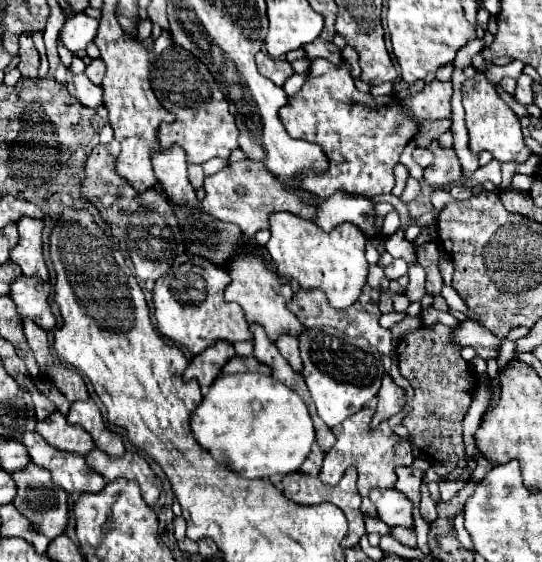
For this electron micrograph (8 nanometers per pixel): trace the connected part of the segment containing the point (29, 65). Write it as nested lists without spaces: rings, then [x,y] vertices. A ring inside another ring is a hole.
[[[22,33],[20,35],[20,63],[18,63],[18,69],[22,71],[22,77],[30,77],[34,79],[38,75],[38,67],[40,67],[40,57],[38,57],[38,51],[32,43],[32,35],[30,33]]]

